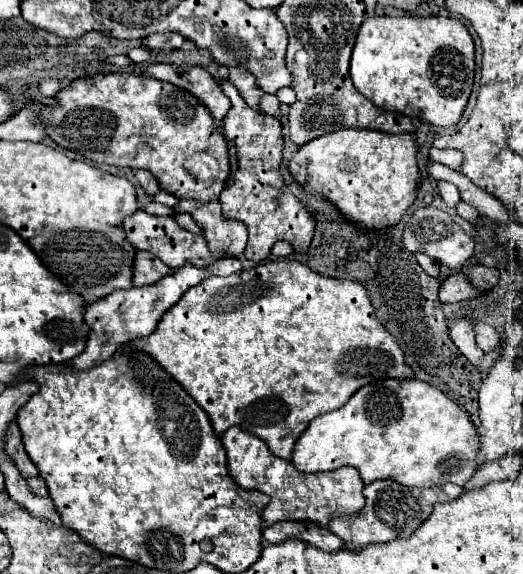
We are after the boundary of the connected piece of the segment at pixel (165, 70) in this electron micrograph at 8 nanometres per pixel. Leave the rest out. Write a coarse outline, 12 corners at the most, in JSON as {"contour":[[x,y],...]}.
{"contour":[[144,64],[142,74],[198,96],[220,124],[228,96],[202,66]]}

